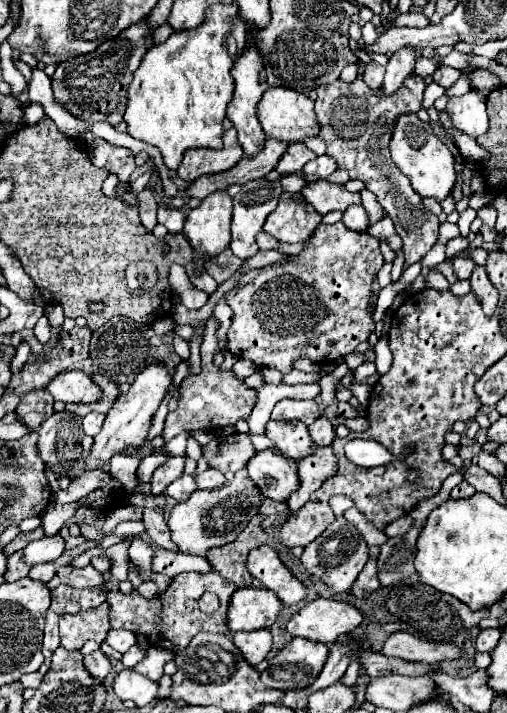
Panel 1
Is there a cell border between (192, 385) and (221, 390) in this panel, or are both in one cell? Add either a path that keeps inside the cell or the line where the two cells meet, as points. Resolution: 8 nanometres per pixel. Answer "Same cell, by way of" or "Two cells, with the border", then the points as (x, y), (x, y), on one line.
Same cell, by way of (206, 396)

